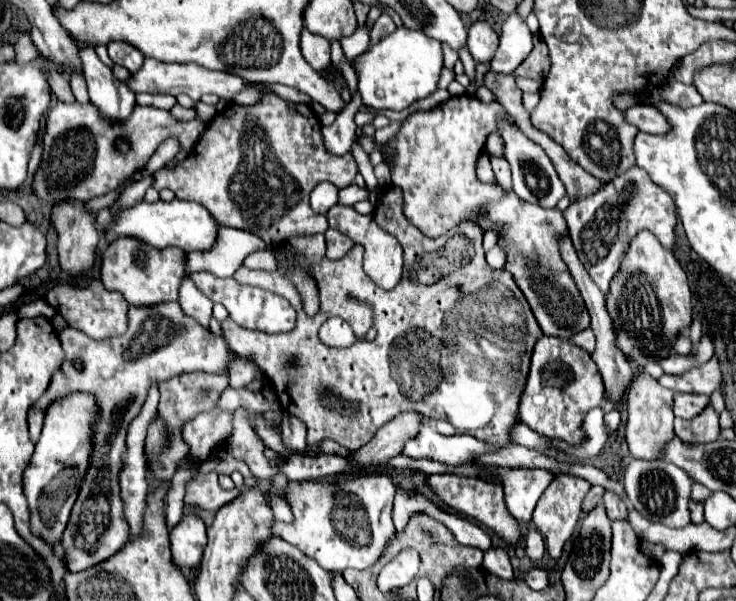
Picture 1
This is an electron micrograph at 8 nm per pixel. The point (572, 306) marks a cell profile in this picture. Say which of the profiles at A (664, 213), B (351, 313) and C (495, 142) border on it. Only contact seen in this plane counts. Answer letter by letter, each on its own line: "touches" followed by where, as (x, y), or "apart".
A: touches (565, 222)
B: touches (422, 231)
C: touches (486, 139)

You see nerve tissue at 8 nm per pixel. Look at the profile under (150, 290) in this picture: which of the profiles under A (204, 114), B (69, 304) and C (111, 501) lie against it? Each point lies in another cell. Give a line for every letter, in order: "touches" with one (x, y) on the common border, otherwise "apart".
A: apart
B: touches (115, 291)
C: touches (153, 305)

